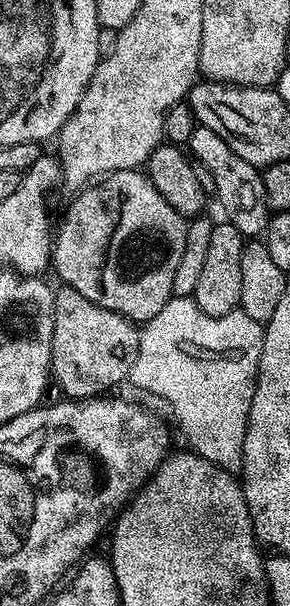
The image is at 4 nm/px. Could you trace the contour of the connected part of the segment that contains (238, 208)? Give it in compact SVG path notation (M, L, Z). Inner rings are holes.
M198 125L197 130L191 135L187 149L196 164L207 167L211 189L213 185L222 211L229 216L226 217L228 224L236 227L246 239L260 238L269 226L271 216L267 195L263 191L262 170L247 163L247 159L239 159L239 155L235 155L235 151L231 151L231 147L223 143L219 135L215 135L215 131L202 125Z

